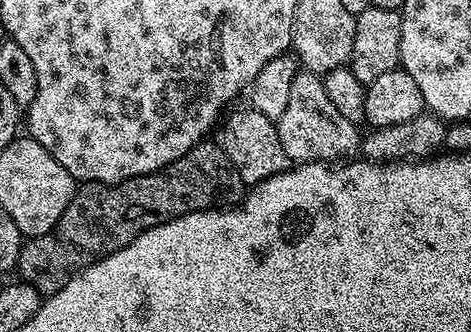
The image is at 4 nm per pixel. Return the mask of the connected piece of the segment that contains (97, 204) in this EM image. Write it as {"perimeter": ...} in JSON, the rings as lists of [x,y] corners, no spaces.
{"perimeter":[[[207,142],[197,143],[170,165],[152,171],[148,175],[130,177],[123,179],[120,183],[85,182],[77,186],[70,205],[66,205],[66,213],[58,217],[58,225],[54,225],[50,233],[31,236],[21,247],[18,264],[19,278],[29,283],[34,289],[38,289],[41,296],[53,295],[58,293],[58,289],[65,287],[75,275],[85,271],[90,264],[122,249],[146,229],[169,223],[195,211],[207,211],[217,205],[239,204],[246,194],[246,184],[242,181],[238,169],[234,169],[230,157],[226,157],[223,146],[219,142]]]}

